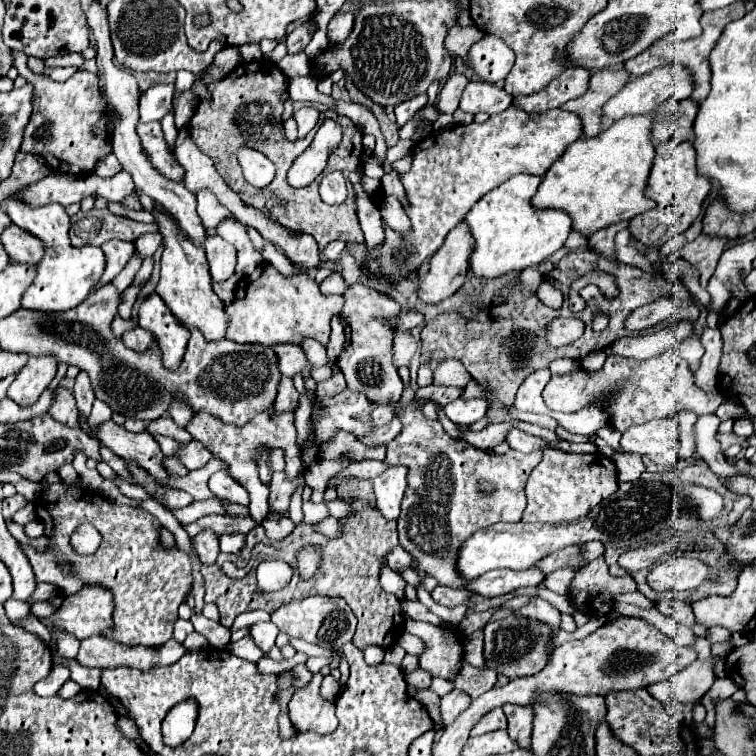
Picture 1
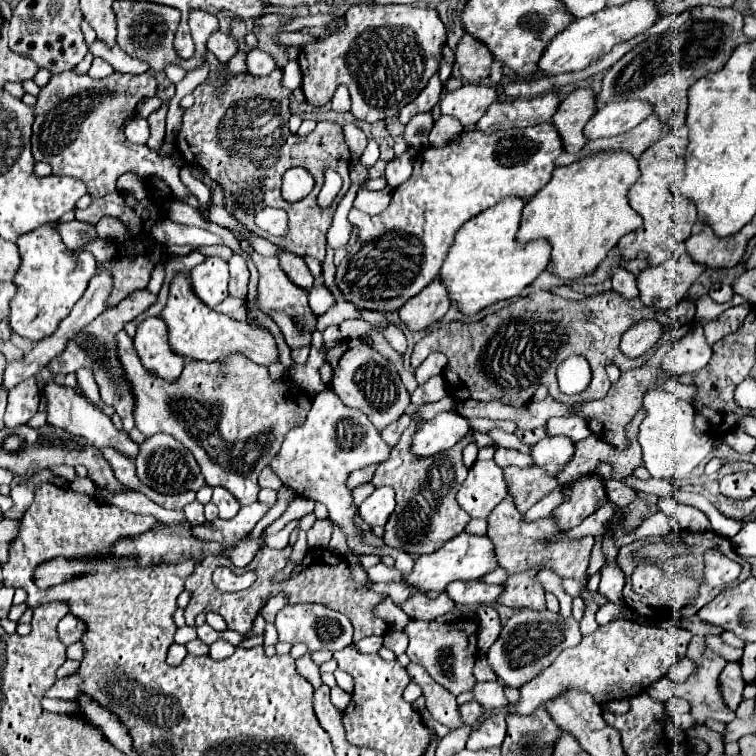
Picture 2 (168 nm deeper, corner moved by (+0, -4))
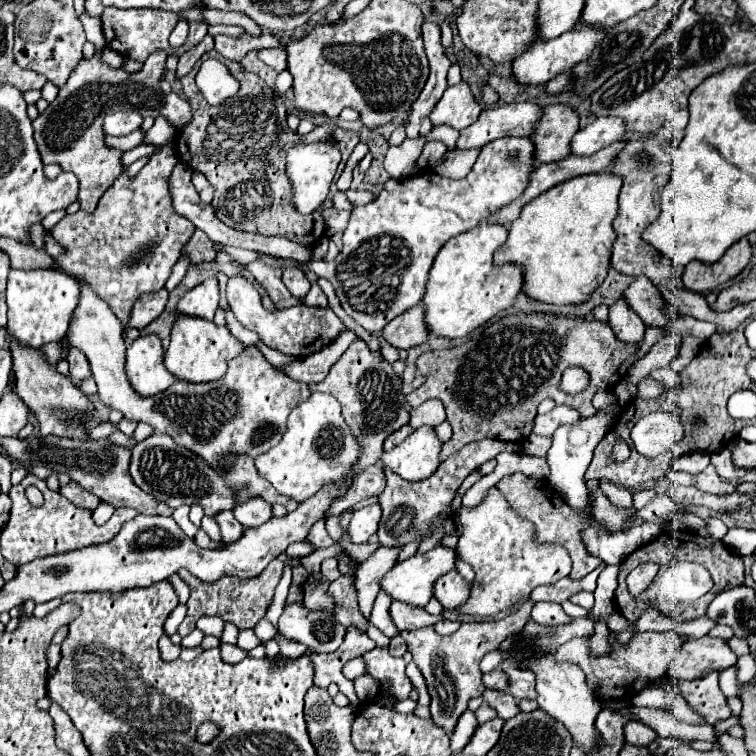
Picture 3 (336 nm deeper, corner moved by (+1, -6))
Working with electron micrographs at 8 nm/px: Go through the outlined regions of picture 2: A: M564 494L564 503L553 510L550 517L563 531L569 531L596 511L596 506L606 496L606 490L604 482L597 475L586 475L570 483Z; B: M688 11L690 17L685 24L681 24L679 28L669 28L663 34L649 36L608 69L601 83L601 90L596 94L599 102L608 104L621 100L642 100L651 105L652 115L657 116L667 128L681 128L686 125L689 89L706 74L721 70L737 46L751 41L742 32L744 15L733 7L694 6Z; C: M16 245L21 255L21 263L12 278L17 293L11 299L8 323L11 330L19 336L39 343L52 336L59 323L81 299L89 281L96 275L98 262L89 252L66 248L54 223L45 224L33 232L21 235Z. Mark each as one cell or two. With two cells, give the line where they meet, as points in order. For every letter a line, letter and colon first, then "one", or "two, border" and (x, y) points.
A: one
B: one
C: one

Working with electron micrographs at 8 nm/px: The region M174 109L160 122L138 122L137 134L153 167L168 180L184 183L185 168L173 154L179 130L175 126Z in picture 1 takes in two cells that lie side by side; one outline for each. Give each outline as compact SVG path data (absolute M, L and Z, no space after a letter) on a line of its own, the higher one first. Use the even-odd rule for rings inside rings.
M174 109L170 111L169 114L163 118L159 123L161 124L161 128L163 130L163 138L165 138L168 146L171 150L174 149L177 141L177 135L179 134L179 130L175 126L175 118L174 118Z
M140 121L137 126L137 134L153 167L168 180L184 183L185 168L177 162L173 151L163 138L161 124L158 121L148 123Z

